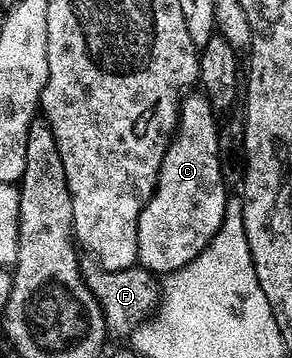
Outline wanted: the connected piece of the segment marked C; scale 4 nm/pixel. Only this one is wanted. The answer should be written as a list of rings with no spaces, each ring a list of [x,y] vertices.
[[[204,93],[186,94],[177,110],[177,129],[169,141],[169,147],[163,153],[163,161],[159,165],[157,184],[147,201],[147,205],[139,213],[137,226],[137,263],[147,271],[164,277],[170,271],[187,265],[199,255],[215,237],[225,220],[225,183],[219,161],[219,119]]]

